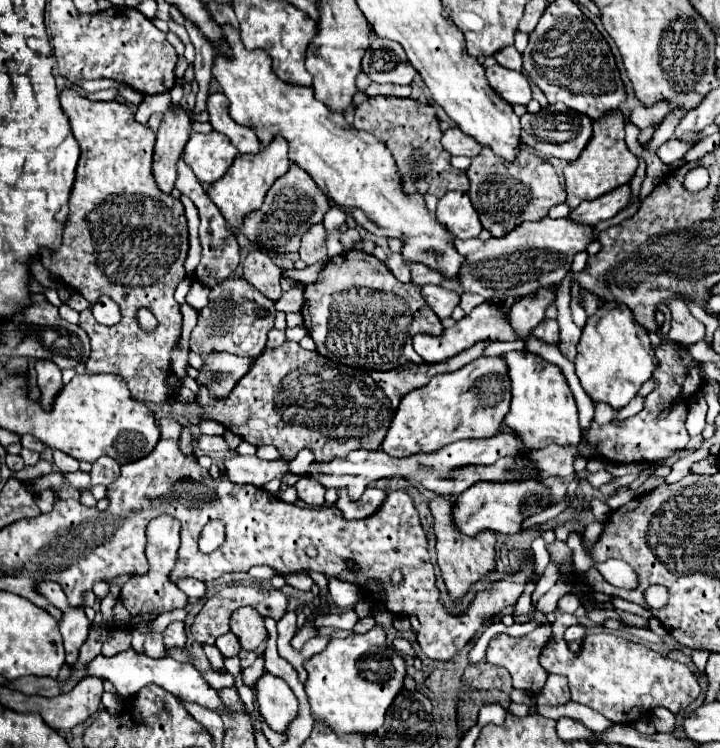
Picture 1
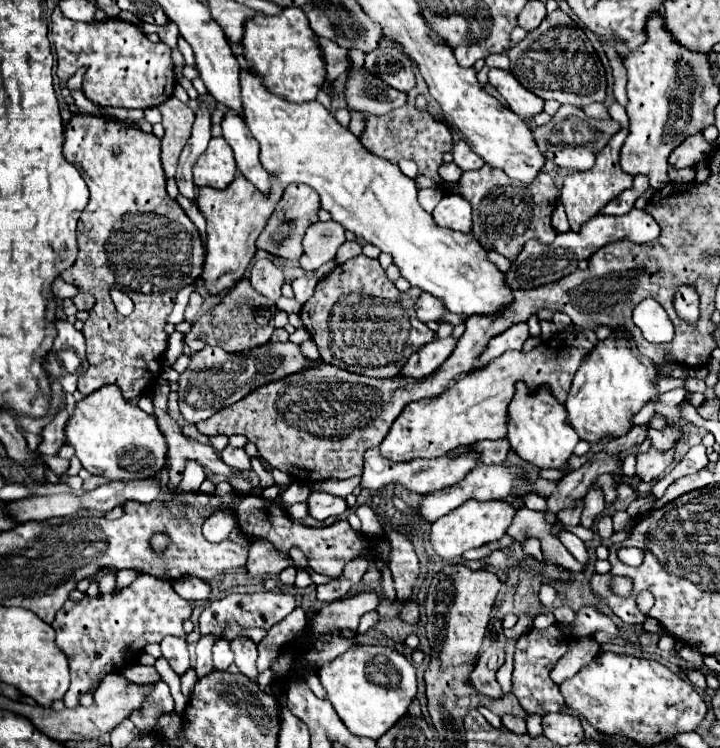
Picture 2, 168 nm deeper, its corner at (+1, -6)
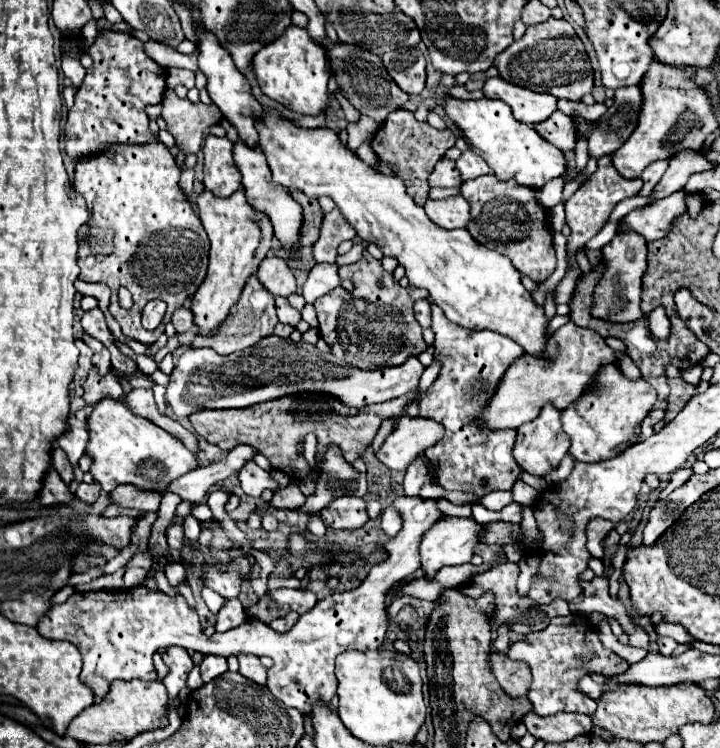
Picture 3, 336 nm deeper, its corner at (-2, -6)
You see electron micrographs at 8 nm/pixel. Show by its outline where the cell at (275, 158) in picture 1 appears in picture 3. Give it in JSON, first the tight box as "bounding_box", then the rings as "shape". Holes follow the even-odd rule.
{"bounding_box":[190,189,274,337],"shape":[[[242,189],[224,199],[204,191],[196,197],[196,207],[210,239],[210,263],[206,279],[198,287],[190,311],[194,315],[194,325],[198,327],[196,335],[212,337],[212,331],[224,323],[230,307],[240,299],[246,279],[256,273],[258,265],[268,255],[274,239],[274,229],[266,215],[248,205]]]}

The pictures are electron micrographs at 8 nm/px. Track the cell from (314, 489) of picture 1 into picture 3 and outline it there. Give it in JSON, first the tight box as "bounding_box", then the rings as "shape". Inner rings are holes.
{"bounding_box":[320,497,368,529],"shape":[[[338,497],[320,515],[326,527],[332,529],[358,529],[368,521],[366,501],[360,497]]]}

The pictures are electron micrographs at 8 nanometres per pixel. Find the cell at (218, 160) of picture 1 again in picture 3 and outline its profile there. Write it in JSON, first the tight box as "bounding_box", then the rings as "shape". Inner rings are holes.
{"bounding_box":[204,135,242,197],"shape":[[[208,135],[204,141],[204,187],[216,197],[228,197],[242,187],[242,175],[232,159],[228,137]]]}

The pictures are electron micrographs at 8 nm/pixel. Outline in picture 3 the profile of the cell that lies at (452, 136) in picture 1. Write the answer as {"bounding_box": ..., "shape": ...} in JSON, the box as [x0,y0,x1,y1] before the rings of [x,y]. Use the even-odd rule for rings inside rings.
{"bounding_box":[456,149,490,181],"shape":[[[470,149],[464,151],[464,153],[460,155],[460,159],[456,161],[456,167],[458,167],[458,171],[460,171],[462,181],[476,179],[476,177],[480,177],[480,175],[490,173],[488,163],[486,163],[484,159],[480,159],[476,153],[472,153]]]}

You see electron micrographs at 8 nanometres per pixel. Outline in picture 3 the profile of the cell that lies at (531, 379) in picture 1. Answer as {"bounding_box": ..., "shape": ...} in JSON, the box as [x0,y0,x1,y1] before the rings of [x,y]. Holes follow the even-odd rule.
{"bounding_box":[514,405,570,477],"shape":[[[546,405],[534,421],[518,427],[518,437],[516,437],[516,445],[514,445],[514,459],[526,473],[536,475],[536,477],[544,477],[560,465],[560,461],[568,453],[568,449],[570,449],[570,439],[562,429],[560,411],[552,405]]]}

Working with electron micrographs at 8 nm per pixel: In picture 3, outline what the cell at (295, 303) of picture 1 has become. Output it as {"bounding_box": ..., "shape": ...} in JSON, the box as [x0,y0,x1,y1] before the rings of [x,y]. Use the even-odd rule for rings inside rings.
{"bounding_box":[302,263,353,303],"shape":[[[318,263],[308,273],[308,281],[302,287],[302,295],[304,295],[306,303],[312,303],[318,297],[326,295],[330,289],[340,285],[347,291],[351,291],[353,288],[350,280],[342,280],[338,277],[338,265],[336,263]]]}

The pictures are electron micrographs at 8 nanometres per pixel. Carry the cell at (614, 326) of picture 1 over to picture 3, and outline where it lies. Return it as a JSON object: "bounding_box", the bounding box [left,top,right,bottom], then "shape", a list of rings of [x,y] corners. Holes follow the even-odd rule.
{"bounding_box":[562,365,656,463],"shape":[[[608,365],[596,375],[596,389],[582,395],[572,407],[562,411],[564,431],[570,435],[570,455],[576,461],[598,463],[624,453],[630,445],[638,443],[640,423],[656,403],[656,391],[644,379],[630,381],[620,369]]]}

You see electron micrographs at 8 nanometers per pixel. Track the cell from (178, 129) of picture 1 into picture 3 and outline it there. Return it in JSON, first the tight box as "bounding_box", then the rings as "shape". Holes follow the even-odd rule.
{"bounding_box":[162,89,222,153],"shape":[[[166,89],[162,119],[168,123],[168,131],[174,135],[176,147],[184,149],[184,153],[196,153],[204,143],[206,129],[220,123],[222,115],[214,103],[192,103],[188,99],[180,99],[174,89]]]}

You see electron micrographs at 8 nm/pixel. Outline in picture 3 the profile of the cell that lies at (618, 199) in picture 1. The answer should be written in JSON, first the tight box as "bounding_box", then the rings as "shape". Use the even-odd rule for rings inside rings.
{"bounding_box":[638,159,670,195],"shape":[[[662,159],[662,161],[656,161],[656,163],[650,163],[648,169],[644,169],[642,173],[642,181],[644,181],[644,187],[638,195],[650,195],[648,191],[654,189],[654,185],[660,181],[660,177],[664,175],[664,171],[668,169],[668,161],[670,159]]]}

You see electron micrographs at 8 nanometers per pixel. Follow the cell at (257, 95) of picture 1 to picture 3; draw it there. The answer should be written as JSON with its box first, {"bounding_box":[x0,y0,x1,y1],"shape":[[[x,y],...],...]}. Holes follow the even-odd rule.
{"bounding_box":[256,111,548,357],"shape":[[[264,111],[264,119],[256,125],[260,133],[260,149],[268,159],[268,165],[272,169],[274,181],[284,185],[286,189],[298,189],[304,191],[308,197],[320,197],[328,195],[334,199],[336,207],[342,211],[346,221],[356,229],[358,237],[364,243],[378,245],[384,255],[390,255],[398,259],[400,265],[406,269],[406,277],[410,279],[410,285],[424,287],[430,293],[430,301],[436,303],[446,317],[466,329],[472,331],[496,331],[500,335],[510,337],[516,341],[528,355],[534,357],[546,357],[542,351],[546,349],[548,341],[548,319],[544,315],[544,307],[534,303],[530,291],[524,289],[520,281],[520,271],[512,267],[510,259],[504,259],[504,255],[498,255],[492,249],[482,247],[476,243],[466,229],[442,229],[436,227],[428,219],[422,207],[418,207],[408,195],[402,179],[394,175],[382,175],[374,171],[370,165],[366,165],[360,157],[356,157],[350,149],[342,147],[338,135],[330,129],[300,129],[294,123],[282,119],[276,111]]]}

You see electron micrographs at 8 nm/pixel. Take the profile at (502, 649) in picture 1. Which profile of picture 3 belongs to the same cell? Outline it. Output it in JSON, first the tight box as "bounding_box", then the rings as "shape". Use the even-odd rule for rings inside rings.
{"bounding_box":[506,613,628,715],"shape":[[[576,613],[554,617],[544,631],[526,635],[506,653],[510,659],[518,659],[530,665],[534,681],[528,699],[534,703],[534,711],[538,715],[552,715],[560,711],[592,715],[592,711],[596,711],[596,703],[576,691],[576,681],[588,673],[608,673],[614,677],[628,669],[628,663],[606,649],[598,637],[598,631],[590,627],[594,627],[594,623],[586,615]]]}

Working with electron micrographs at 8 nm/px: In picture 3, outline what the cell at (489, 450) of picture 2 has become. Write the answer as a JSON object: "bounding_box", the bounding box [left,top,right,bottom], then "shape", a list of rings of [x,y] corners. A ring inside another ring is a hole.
{"bounding_box":[420,305,524,501],"shape":[[[432,305],[432,331],[436,333],[434,341],[434,359],[440,363],[440,373],[432,387],[426,391],[426,395],[420,401],[420,417],[428,417],[444,427],[444,439],[440,443],[428,447],[424,453],[428,463],[432,465],[432,481],[438,483],[446,491],[472,491],[476,501],[480,501],[486,493],[498,491],[498,489],[512,489],[512,485],[520,477],[520,467],[512,457],[512,447],[516,439],[516,429],[508,431],[484,431],[476,419],[484,413],[484,407],[488,405],[488,399],[492,399],[492,391],[496,391],[500,379],[504,377],[504,371],[524,355],[522,347],[516,345],[512,339],[506,339],[504,335],[492,333],[492,331],[468,331],[452,321],[446,319],[444,311],[440,311],[438,305]]]}

